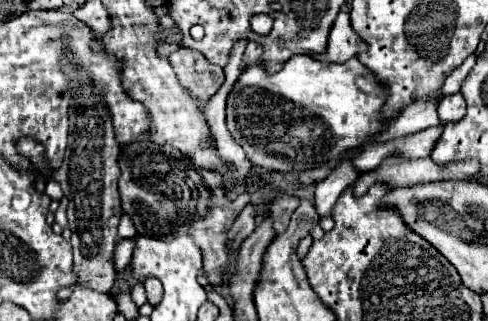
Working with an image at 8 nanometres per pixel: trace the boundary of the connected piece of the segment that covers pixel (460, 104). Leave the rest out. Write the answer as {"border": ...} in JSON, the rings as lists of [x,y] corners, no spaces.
{"border":[[[460,94],[444,96],[440,106],[438,106],[438,116],[440,116],[442,124],[462,120],[466,116],[466,102],[464,102],[464,98]]]}

